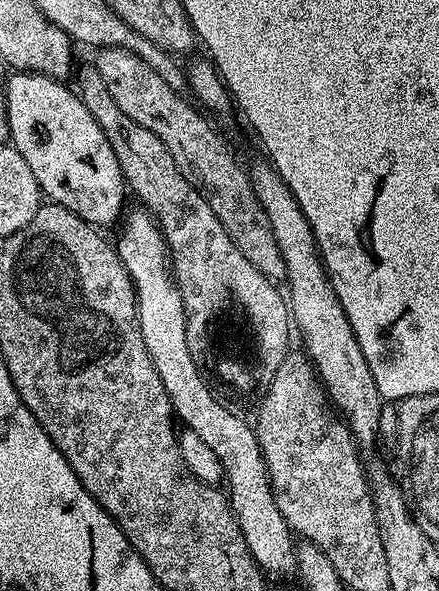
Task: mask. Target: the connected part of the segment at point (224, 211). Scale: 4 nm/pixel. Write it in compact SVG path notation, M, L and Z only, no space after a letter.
M101 48L94 55L95 69L101 78L105 78L105 86L109 86L113 102L117 102L117 106L121 106L121 110L125 110L125 114L129 114L133 122L145 126L145 130L153 130L153 134L157 134L157 138L165 142L165 150L173 154L177 170L181 170L181 174L185 174L187 181L202 194L205 202L209 202L209 210L217 214L221 226L225 226L237 250L241 250L241 254L245 254L245 258L249 258L249 262L253 262L253 266L261 269L270 280L282 281L287 275L283 255L277 246L277 238L273 238L273 226L269 226L269 218L253 190L248 169L246 167L243 169L239 165L239 160L231 153L230 146L219 137L218 130L206 120L208 117L186 95L175 92L173 86L169 86L169 82L165 82L165 78L161 78L161 74L153 70L153 66L145 66L137 54L124 48Z

